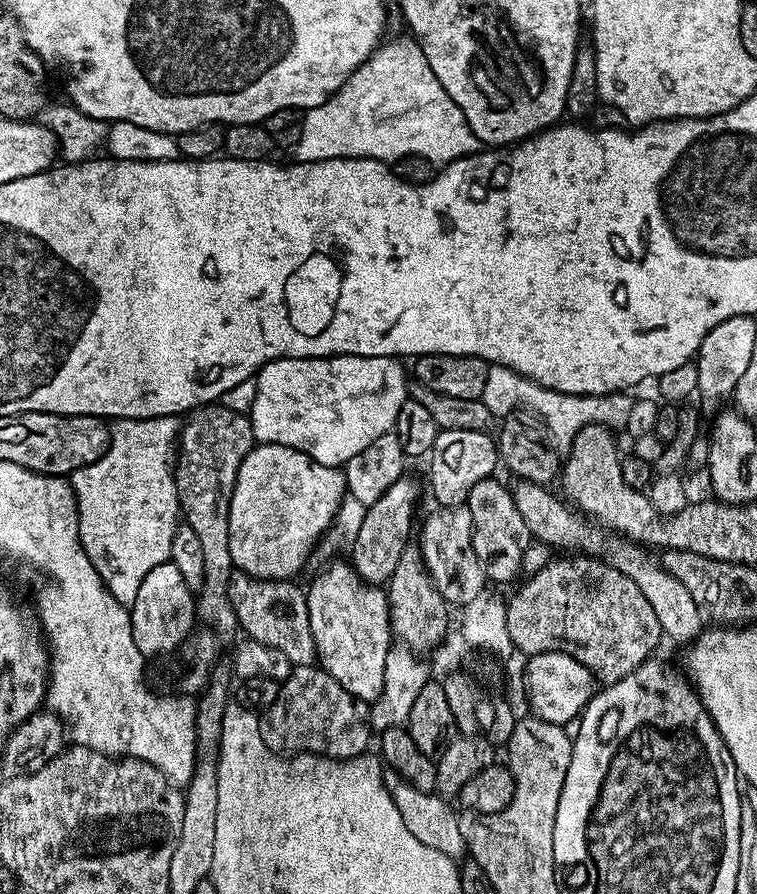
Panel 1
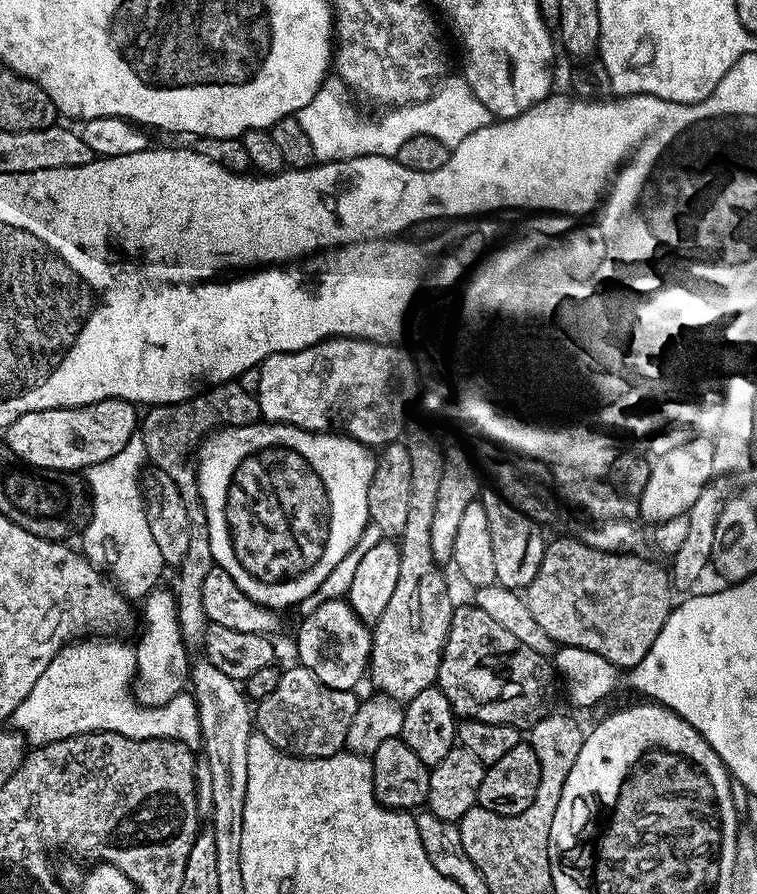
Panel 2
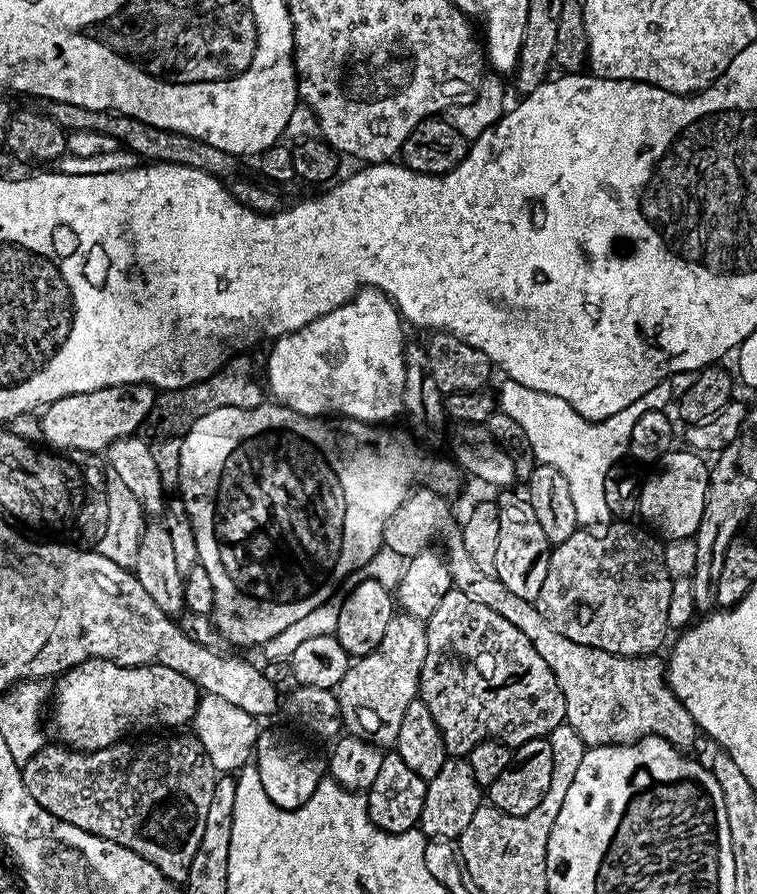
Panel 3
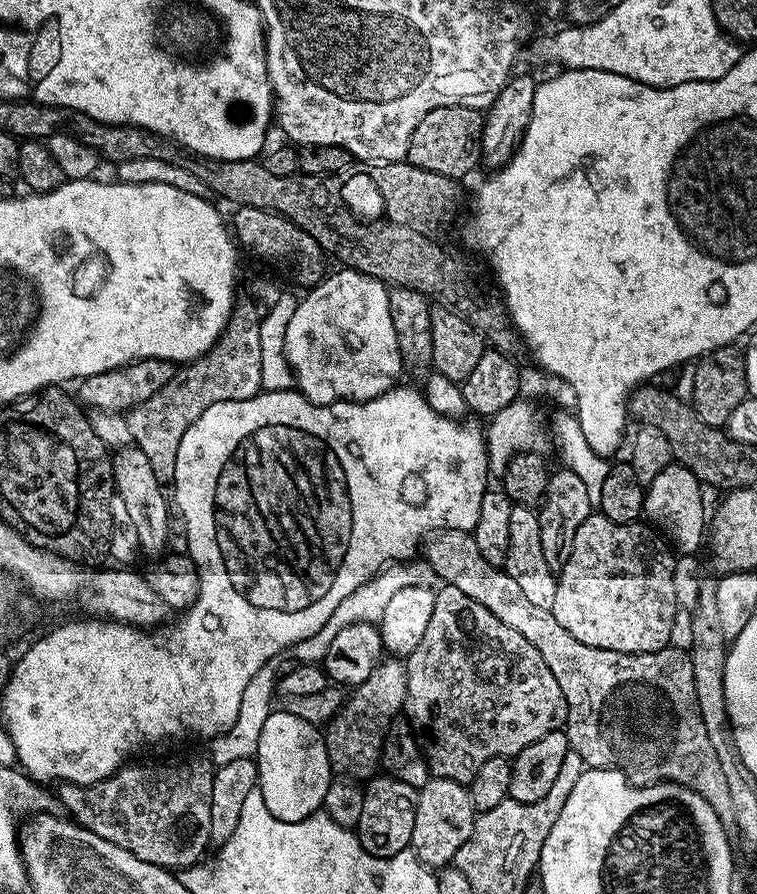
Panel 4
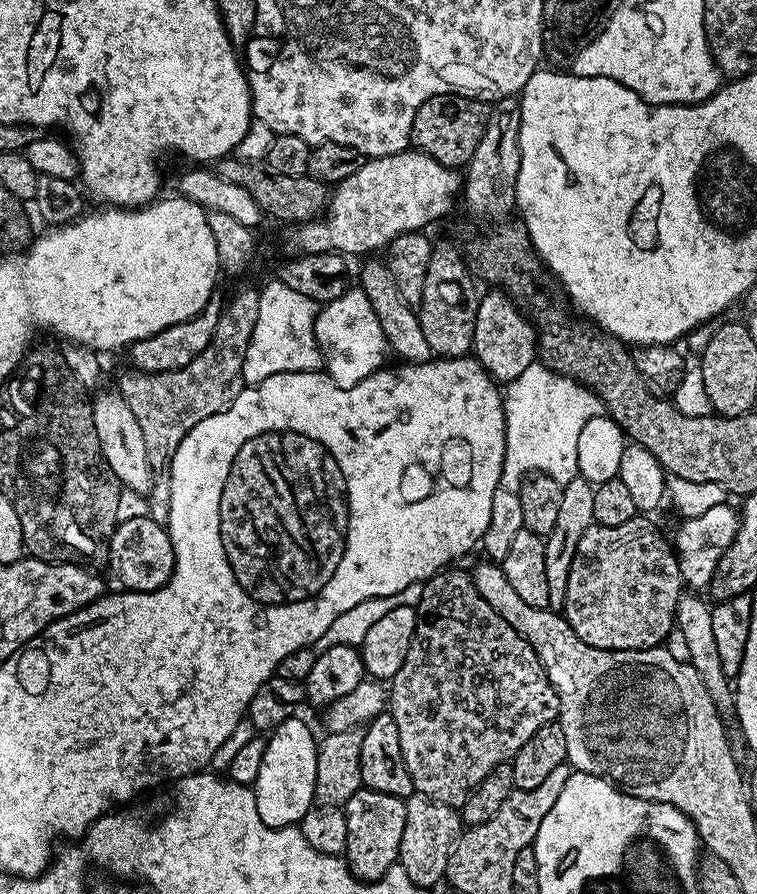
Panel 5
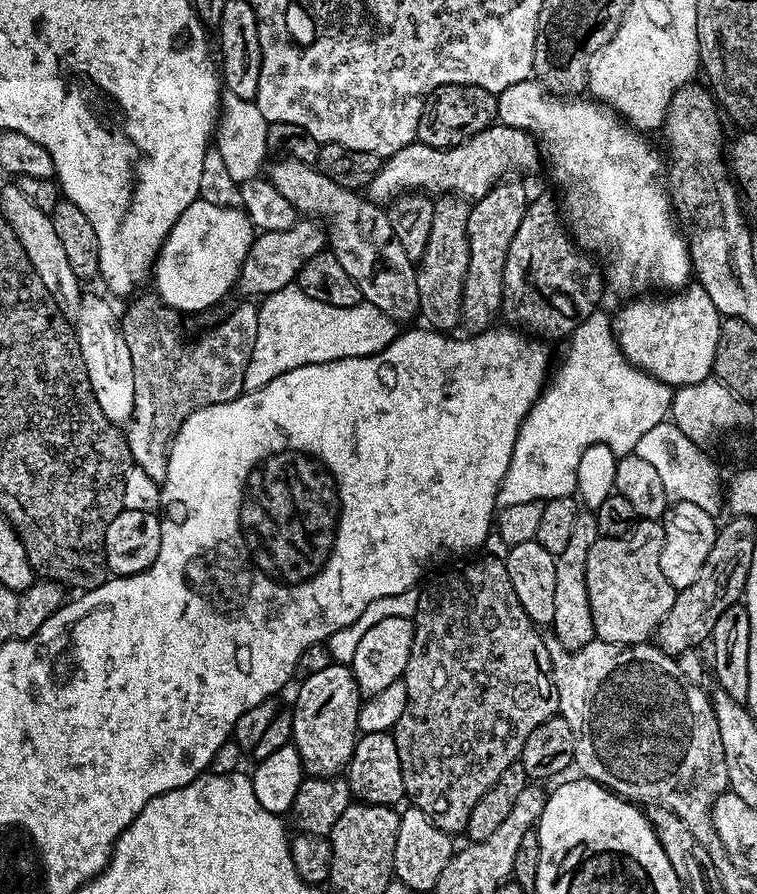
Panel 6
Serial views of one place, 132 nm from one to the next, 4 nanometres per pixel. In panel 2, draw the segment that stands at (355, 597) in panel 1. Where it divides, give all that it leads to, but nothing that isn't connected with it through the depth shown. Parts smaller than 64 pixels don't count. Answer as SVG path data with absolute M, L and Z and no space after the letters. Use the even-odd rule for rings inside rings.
M347 599L328 600L317 604L296 632L296 656L299 667L310 670L318 682L334 690L353 691L360 679L365 679L368 659L372 653L372 628L354 614Z

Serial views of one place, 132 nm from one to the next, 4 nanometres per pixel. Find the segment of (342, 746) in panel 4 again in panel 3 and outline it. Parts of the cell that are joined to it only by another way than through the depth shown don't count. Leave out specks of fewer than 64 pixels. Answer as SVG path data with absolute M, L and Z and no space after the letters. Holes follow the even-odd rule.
M407 614L393 615L382 642L370 654L353 659L342 682L334 689L342 728L347 735L367 740L381 750L393 747L406 714L406 706L418 699L422 662L426 662L425 621Z

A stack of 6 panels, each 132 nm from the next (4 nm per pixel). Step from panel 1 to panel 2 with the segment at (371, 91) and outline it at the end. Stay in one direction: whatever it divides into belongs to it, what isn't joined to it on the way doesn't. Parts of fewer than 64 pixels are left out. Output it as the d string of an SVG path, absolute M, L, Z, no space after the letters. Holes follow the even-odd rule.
M328 78L318 94L314 94L314 98L302 106L295 118L306 133L306 138L310 138L310 146L314 146L314 154L320 162L363 156L395 157L398 146L402 146L406 138L415 136L438 138L438 142L451 150L458 146L458 142L462 142L462 138L466 138L466 134L474 134L474 130L482 130L482 126L493 123L494 117L490 110L486 110L486 106L482 106L482 102L478 102L465 80L447 80L424 100L389 107L381 111L384 113L380 117L376 117L363 116L352 105L353 97L342 81Z

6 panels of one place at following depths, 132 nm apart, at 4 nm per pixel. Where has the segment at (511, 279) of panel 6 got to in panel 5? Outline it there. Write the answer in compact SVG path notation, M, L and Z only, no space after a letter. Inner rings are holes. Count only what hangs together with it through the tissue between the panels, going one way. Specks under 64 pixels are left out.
M488 290L480 296L478 314L474 322L472 352L474 359L487 370L497 382L507 382L518 378L526 366L537 363L538 333L535 324L517 308L514 301L503 290Z

